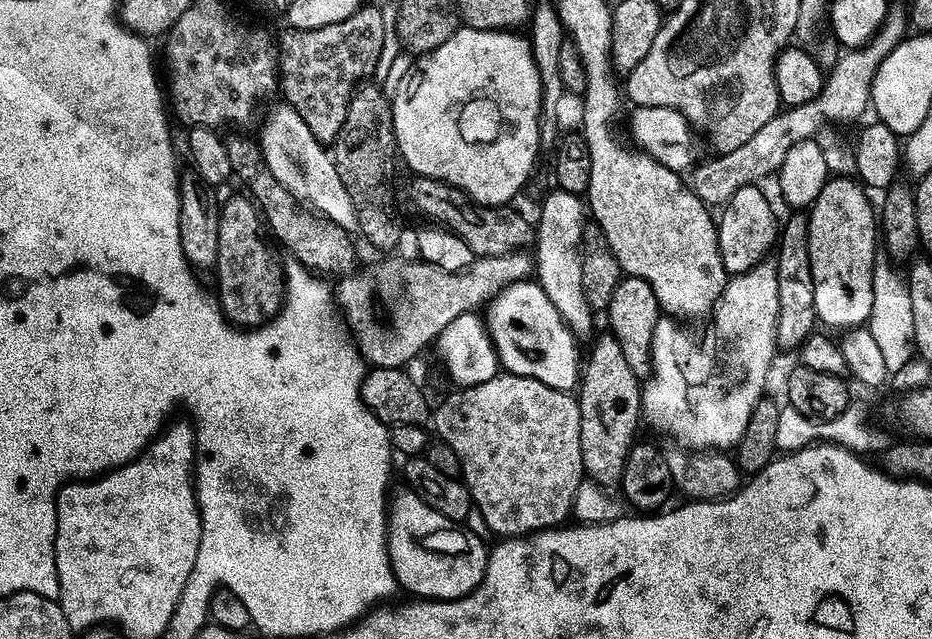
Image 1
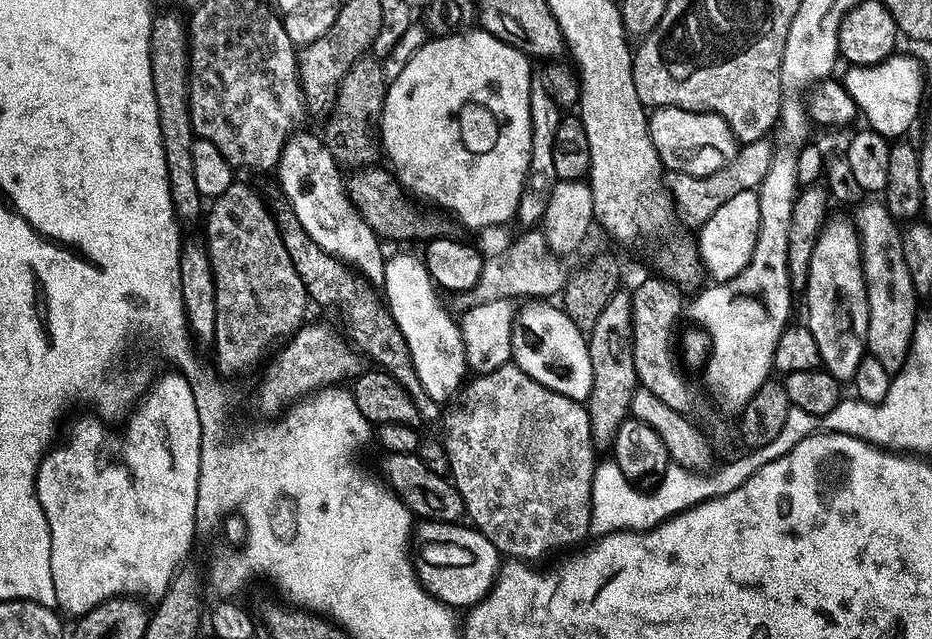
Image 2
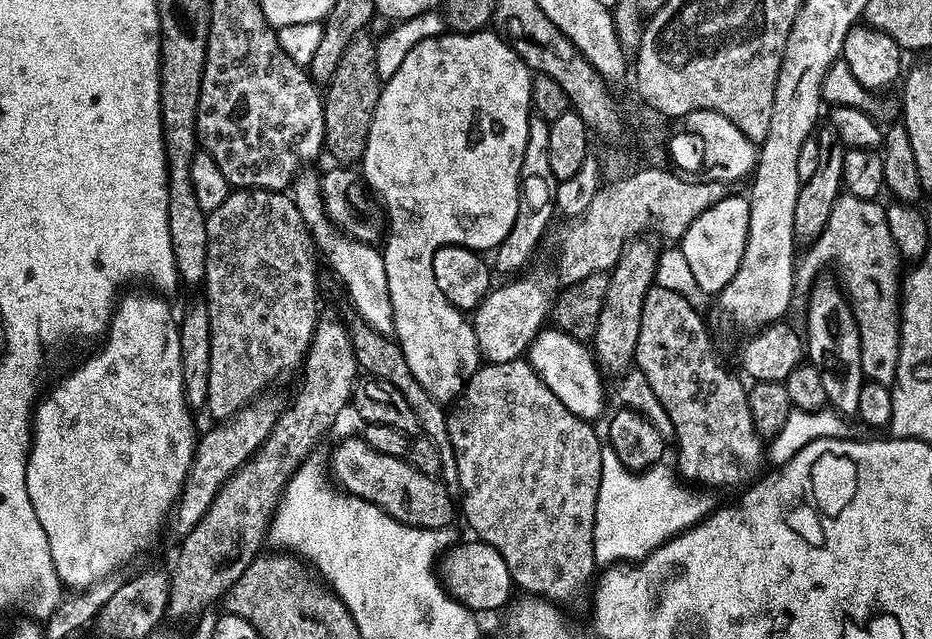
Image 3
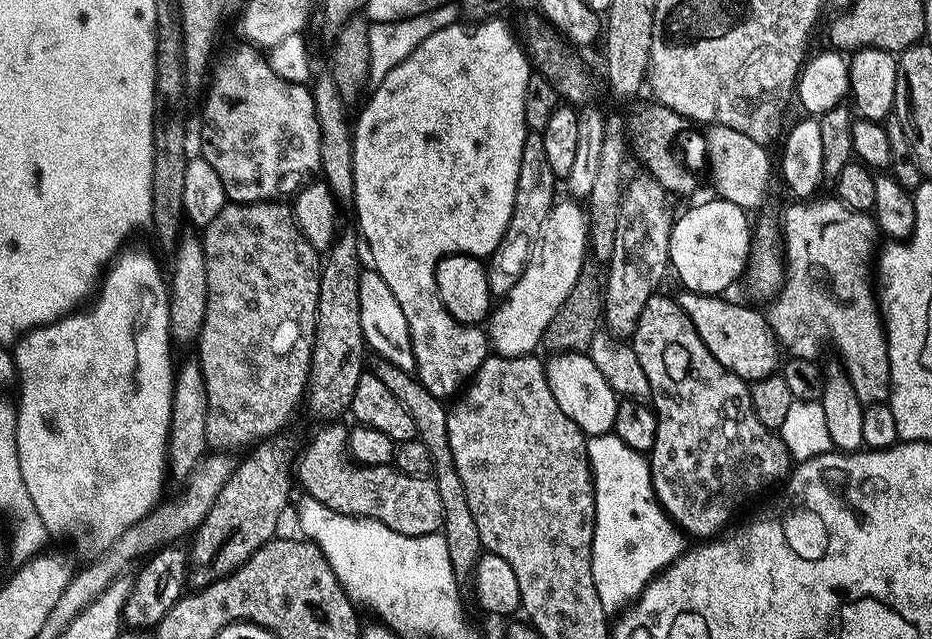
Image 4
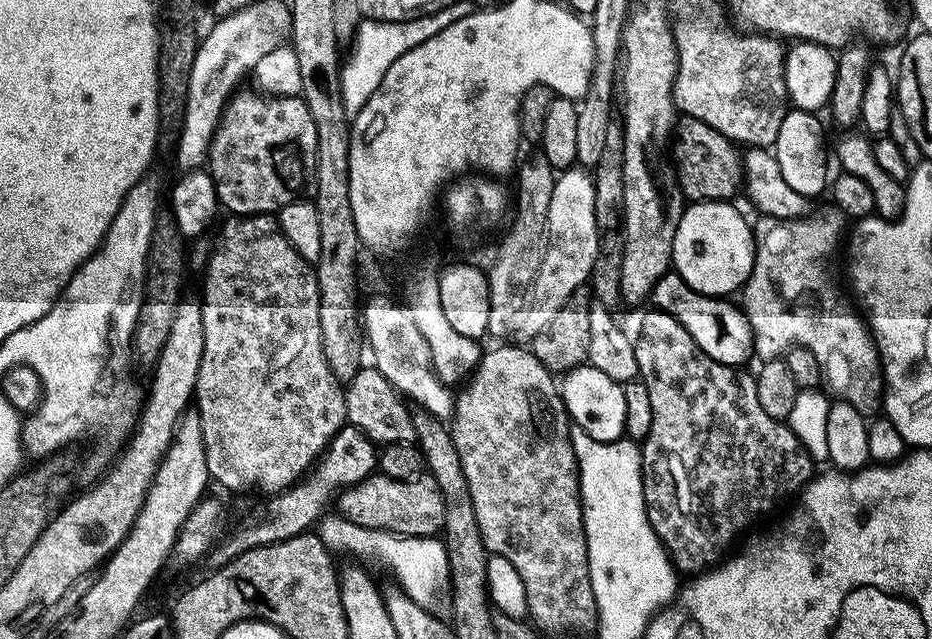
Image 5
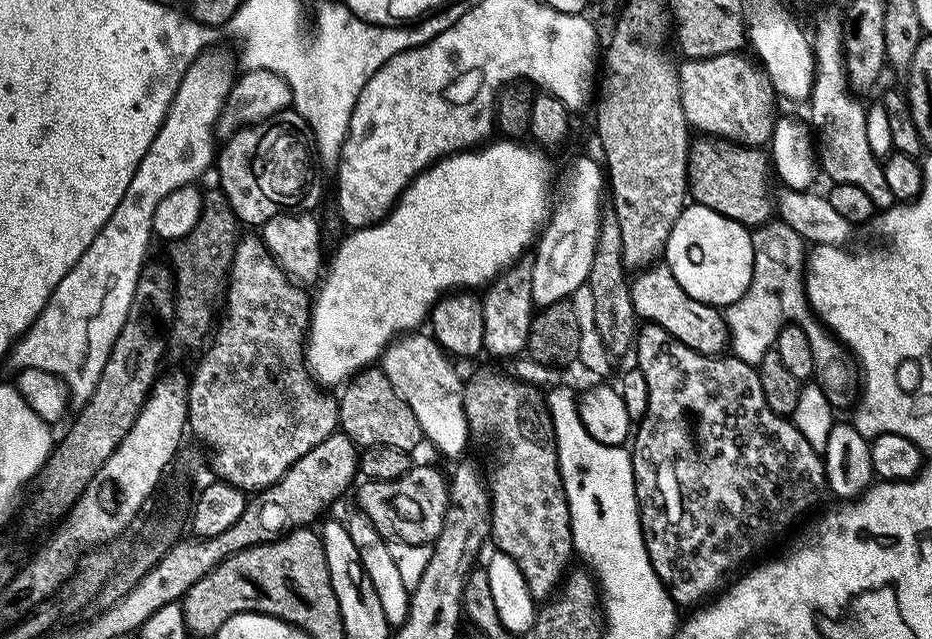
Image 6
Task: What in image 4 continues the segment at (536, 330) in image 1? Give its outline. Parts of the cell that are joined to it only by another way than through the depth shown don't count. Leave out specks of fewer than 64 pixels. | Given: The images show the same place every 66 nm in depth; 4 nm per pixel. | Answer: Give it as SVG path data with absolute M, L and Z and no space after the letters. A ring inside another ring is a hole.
M556 354L551 359L546 364L548 381L550 390L554 390L554 398L558 398L558 406L562 406L562 414L566 414L566 418L577 424L589 438L609 435L616 426L620 400L610 382L602 378L602 370L594 366L591 355Z

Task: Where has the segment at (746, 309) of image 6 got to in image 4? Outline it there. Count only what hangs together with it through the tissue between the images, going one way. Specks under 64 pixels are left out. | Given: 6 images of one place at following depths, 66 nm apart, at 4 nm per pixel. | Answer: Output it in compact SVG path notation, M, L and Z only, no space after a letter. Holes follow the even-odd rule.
M829 198L829 200L813 199L811 202L796 202L792 209L782 217L783 243L786 245L786 279L779 289L776 301L769 308L766 308L766 317L771 324L773 332L776 333L777 340L781 345L796 344L800 340L800 332L813 332L824 344L833 344L840 351L839 359L842 361L845 370L848 371L850 382L865 406L872 404L887 404L892 395L892 367L890 366L890 350L888 349L888 332L884 328L884 317L880 310L880 301L878 299L878 288L874 283L874 261L878 256L878 247L876 248L876 239L881 239L882 233L873 217L866 212L855 212L846 207L838 199Z

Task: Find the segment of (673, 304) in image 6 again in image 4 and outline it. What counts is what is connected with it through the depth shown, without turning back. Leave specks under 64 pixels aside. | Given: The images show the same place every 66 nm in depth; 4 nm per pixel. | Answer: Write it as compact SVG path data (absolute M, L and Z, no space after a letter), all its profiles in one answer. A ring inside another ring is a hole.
M681 291L678 302L682 310L694 322L698 334L710 354L726 366L728 372L738 374L744 380L757 382L777 375L782 368L780 351L782 345L776 338L771 324L763 311L755 312L752 308L743 308L740 304L731 304L720 296L700 296L697 292Z

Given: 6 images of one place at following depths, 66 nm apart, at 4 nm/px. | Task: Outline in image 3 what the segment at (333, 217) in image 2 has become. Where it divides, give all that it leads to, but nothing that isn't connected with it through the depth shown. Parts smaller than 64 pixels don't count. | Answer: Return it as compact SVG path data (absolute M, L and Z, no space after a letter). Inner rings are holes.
M312 170L301 171L294 185L294 199L304 219L304 225L308 227L319 255L321 257L324 255L328 259L329 266L336 271L337 278L344 283L348 296L352 299L357 314L360 315L359 319L374 329L378 335L391 337L396 331L396 318L394 302L390 298L390 278L386 278L384 253L379 247L353 239L347 231L341 230L333 223L324 208L321 177L308 171Z

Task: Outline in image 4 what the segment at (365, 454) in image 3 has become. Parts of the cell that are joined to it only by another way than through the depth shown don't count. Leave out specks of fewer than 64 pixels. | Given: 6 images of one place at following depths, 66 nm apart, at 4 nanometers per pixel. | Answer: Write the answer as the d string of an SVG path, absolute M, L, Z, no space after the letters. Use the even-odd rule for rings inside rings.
M340 424L324 426L313 438L304 461L299 461L298 480L308 487L307 495L338 514L377 520L403 536L437 535L444 527L444 511L435 479L410 477L395 466L365 468L353 462L348 450L349 429Z

